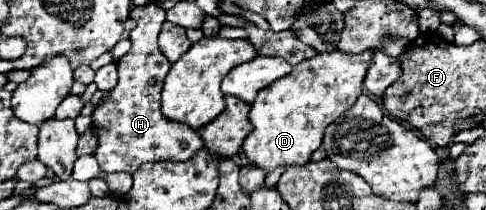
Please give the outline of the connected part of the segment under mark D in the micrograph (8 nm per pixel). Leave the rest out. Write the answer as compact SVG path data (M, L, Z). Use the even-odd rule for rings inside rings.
M338 48L332 52L318 52L296 64L288 76L262 88L250 110L254 130L246 136L242 146L248 160L264 168L264 172L280 164L306 164L312 152L320 148L324 128L352 108L362 94L362 80L372 58L374 50L364 50L360 54L348 54Z

